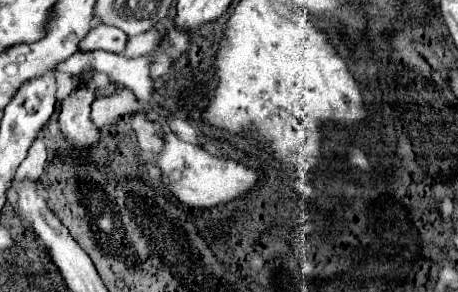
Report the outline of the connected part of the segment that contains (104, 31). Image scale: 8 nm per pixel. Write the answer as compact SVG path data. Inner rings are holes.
M99 24L95 30L87 34L87 38L79 44L81 52L87 50L107 50L107 52L121 52L127 44L127 34L115 26Z

